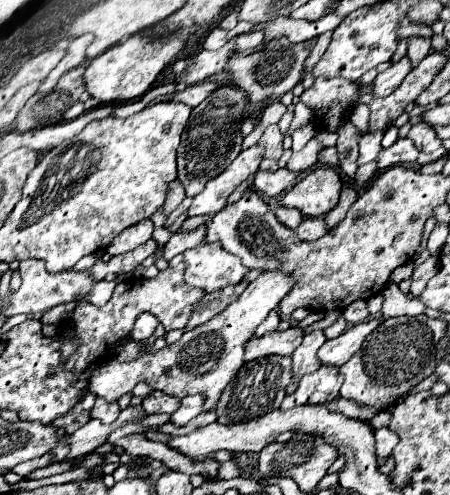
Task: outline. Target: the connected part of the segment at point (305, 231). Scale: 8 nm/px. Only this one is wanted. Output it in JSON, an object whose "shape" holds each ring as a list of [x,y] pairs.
{"shape":[[[315,217],[315,219],[303,219],[301,225],[295,229],[297,237],[301,241],[315,241],[319,237],[323,237],[327,233],[327,227],[325,227],[325,221],[323,217]]]}

